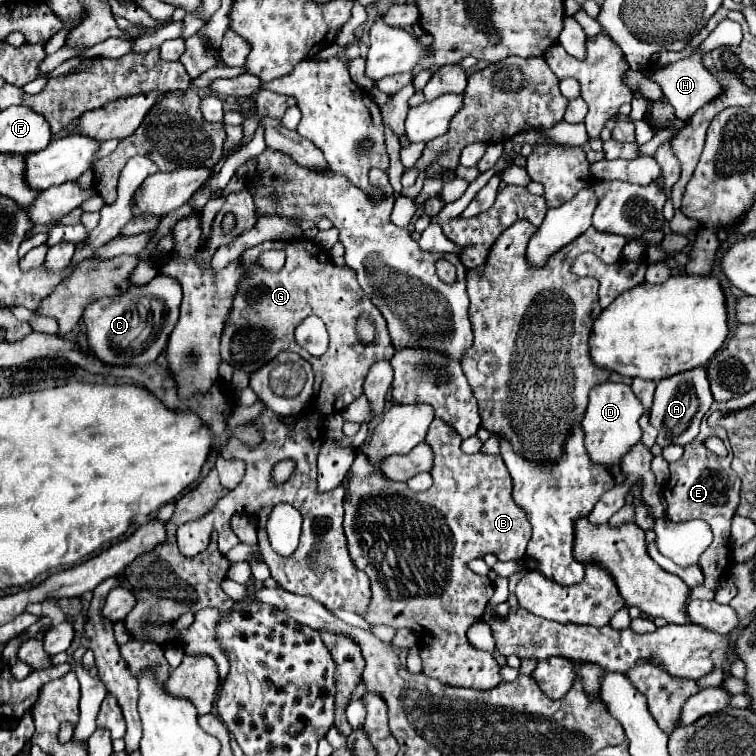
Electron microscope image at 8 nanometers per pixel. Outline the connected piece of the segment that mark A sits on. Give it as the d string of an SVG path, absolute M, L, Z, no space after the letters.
M694 368L680 374L674 374L672 378L664 378L664 382L658 382L654 404L650 410L650 422L658 428L658 444L670 446L670 444L682 444L686 446L698 436L698 428L706 412L710 410L714 398L710 392L710 384L706 378L706 368Z

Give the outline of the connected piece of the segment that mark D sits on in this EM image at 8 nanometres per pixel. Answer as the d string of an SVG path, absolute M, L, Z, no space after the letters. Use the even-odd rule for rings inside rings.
M604 382L590 392L590 402L586 416L582 420L582 430L584 430L584 446L588 452L588 458L596 462L598 466L604 466L612 476L620 474L620 460L624 454L630 452L632 446L636 446L642 438L640 430L640 416L642 416L642 404L634 396L632 388L626 384L612 384Z

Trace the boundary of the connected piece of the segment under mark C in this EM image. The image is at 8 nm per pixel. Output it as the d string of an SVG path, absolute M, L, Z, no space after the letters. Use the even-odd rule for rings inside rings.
M156 276L154 280L150 280L144 286L128 288L124 294L120 294L120 298L102 298L100 302L88 304L82 320L86 324L90 354L94 354L100 362L104 362L108 366L138 366L138 364L154 362L166 348L168 336L170 336L174 324L178 322L180 298L182 298L182 290L174 278Z

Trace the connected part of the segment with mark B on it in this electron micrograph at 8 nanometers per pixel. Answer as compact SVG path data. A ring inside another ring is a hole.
M436 418L426 436L426 444L434 452L434 466L430 472L434 484L426 492L412 492L406 482L394 482L384 476L384 498L376 498L378 468L364 454L358 454L342 484L348 490L344 498L344 534L354 566L364 570L370 578L372 598L362 618L368 624L386 624L392 628L406 626L416 632L420 640L422 672L426 676L450 686L492 690L500 684L500 666L490 652L470 646L466 630L482 618L484 608L494 594L494 584L490 578L474 574L468 568L468 562L482 558L488 552L504 562L523 558L532 528L524 510L518 508L512 498L512 478L500 454L464 454L460 442L460 434L456 434L456 430L444 420Z

